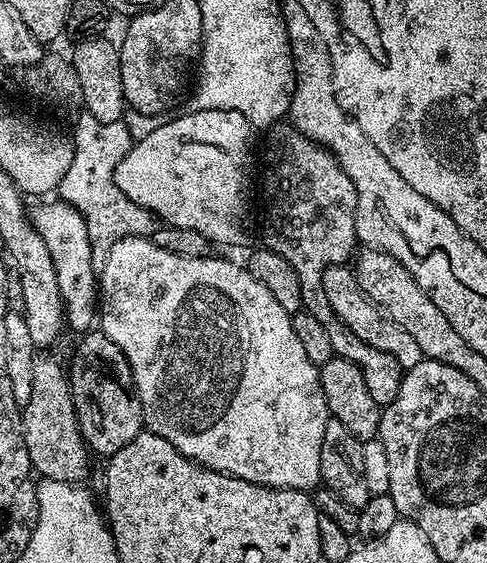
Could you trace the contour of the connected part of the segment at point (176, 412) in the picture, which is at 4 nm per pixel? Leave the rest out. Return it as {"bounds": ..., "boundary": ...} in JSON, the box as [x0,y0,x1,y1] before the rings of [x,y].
{"bounds":[97,236,329,492],"boundary":[[[130,236],[113,242],[98,273],[97,283],[101,297],[97,320],[102,332],[113,338],[113,342],[117,342],[121,354],[125,354],[129,362],[129,380],[141,402],[146,431],[161,434],[165,442],[173,442],[182,456],[194,460],[203,468],[261,484],[264,488],[292,488],[298,492],[307,492],[320,483],[321,438],[325,438],[329,413],[325,394],[321,390],[319,368],[309,362],[301,341],[297,339],[291,321],[292,313],[281,310],[281,305],[273,298],[273,294],[269,294],[269,290],[265,290],[265,286],[261,286],[261,282],[257,282],[257,278],[253,278],[253,274],[249,274],[244,265],[221,260],[214,254],[201,258],[181,258],[181,254],[169,254],[169,250],[161,250],[161,246],[154,244],[146,236]]]}

